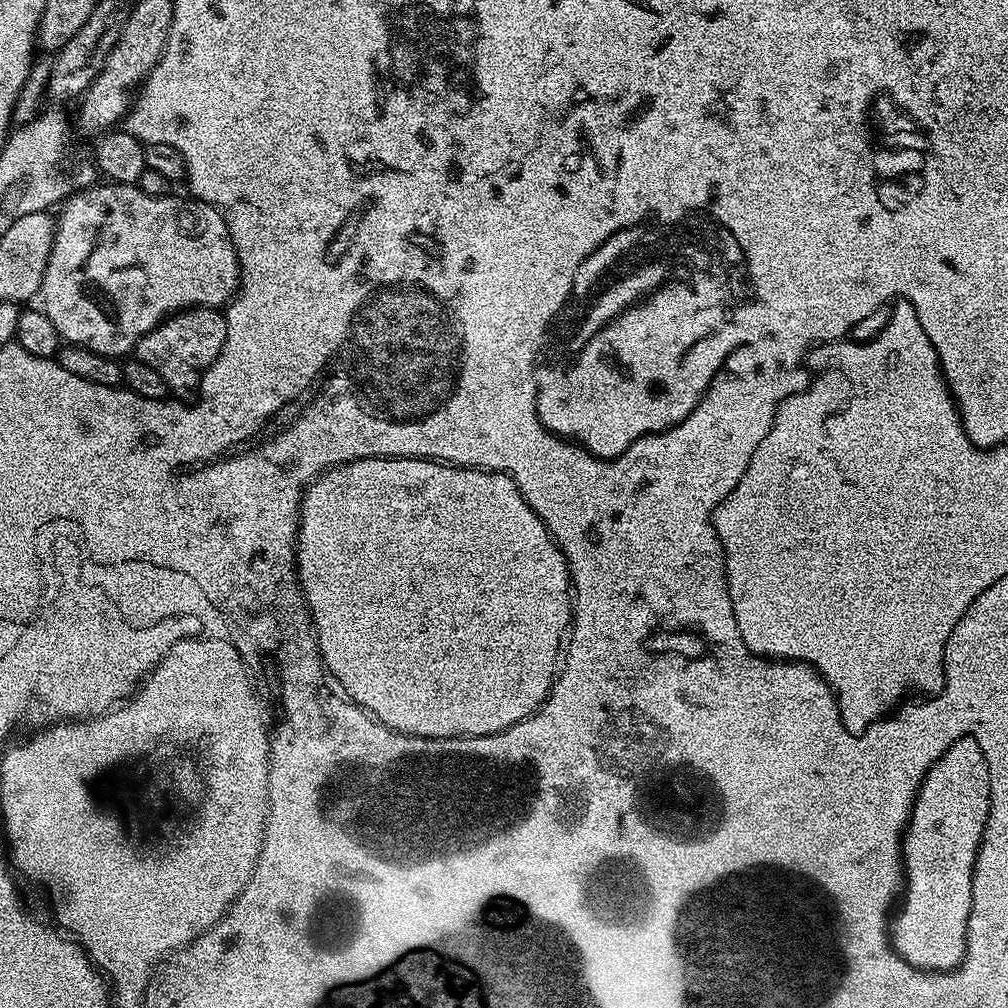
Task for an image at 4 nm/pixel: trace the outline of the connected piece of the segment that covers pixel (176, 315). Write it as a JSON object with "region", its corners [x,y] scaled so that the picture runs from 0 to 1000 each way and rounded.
{"region":[[[185,306],[171,311],[153,327],[149,327],[135,340],[134,356],[145,359],[149,367],[161,371],[172,390],[193,386],[202,368],[220,351],[224,343],[224,315],[222,310],[212,306]]]}

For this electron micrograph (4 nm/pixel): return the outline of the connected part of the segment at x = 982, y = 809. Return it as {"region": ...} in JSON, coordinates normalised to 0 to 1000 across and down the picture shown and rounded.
{"region":[[[958,724],[953,730],[938,732],[933,738],[932,743],[925,749],[923,760],[918,761],[908,769],[905,781],[900,783],[899,793],[895,798],[893,814],[887,821],[887,833],[889,829],[889,849],[887,845],[887,856],[891,863],[891,871],[885,885],[883,885],[877,903],[877,940],[893,952],[896,960],[903,960],[912,969],[935,969],[948,968],[948,963],[956,960],[956,955],[962,950],[962,926],[964,916],[964,901],[970,895],[970,863],[978,855],[978,846],[981,844],[978,839],[977,830],[980,825],[980,817],[984,813],[984,762],[980,755],[980,741],[973,737],[973,731]]]}

